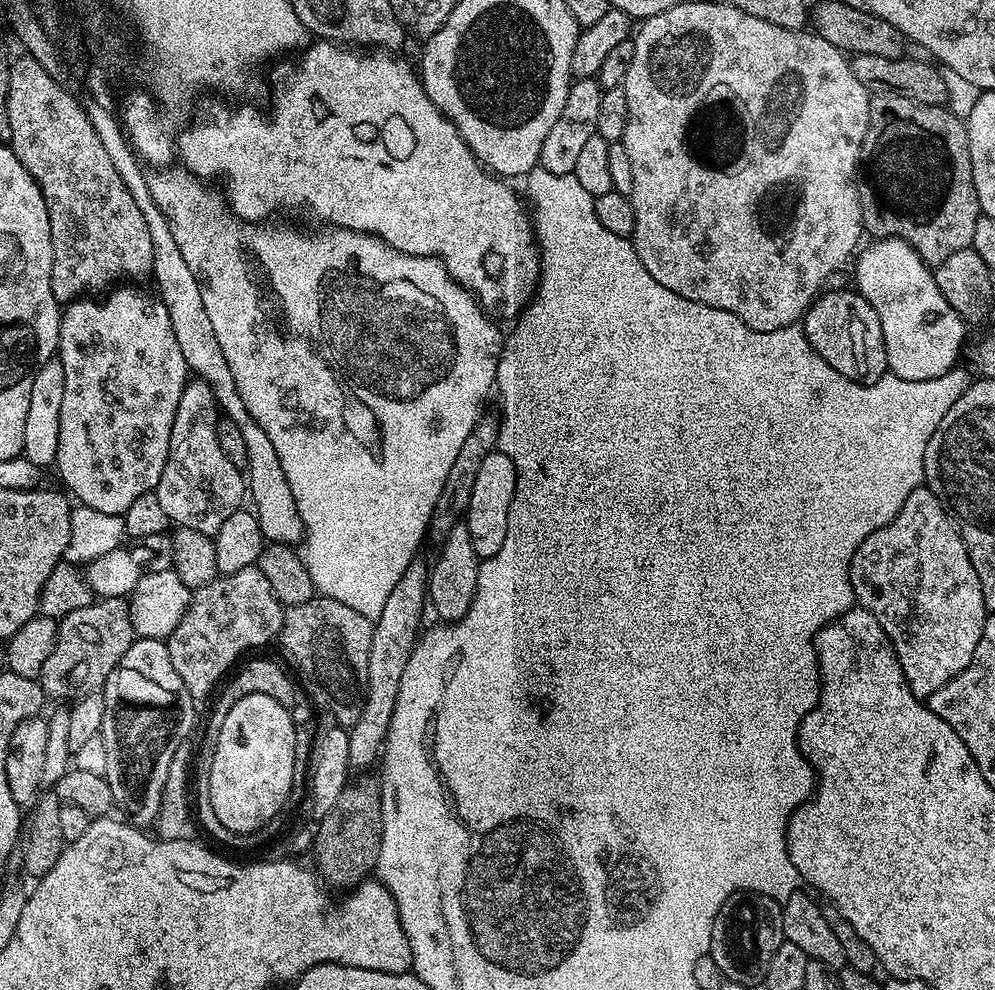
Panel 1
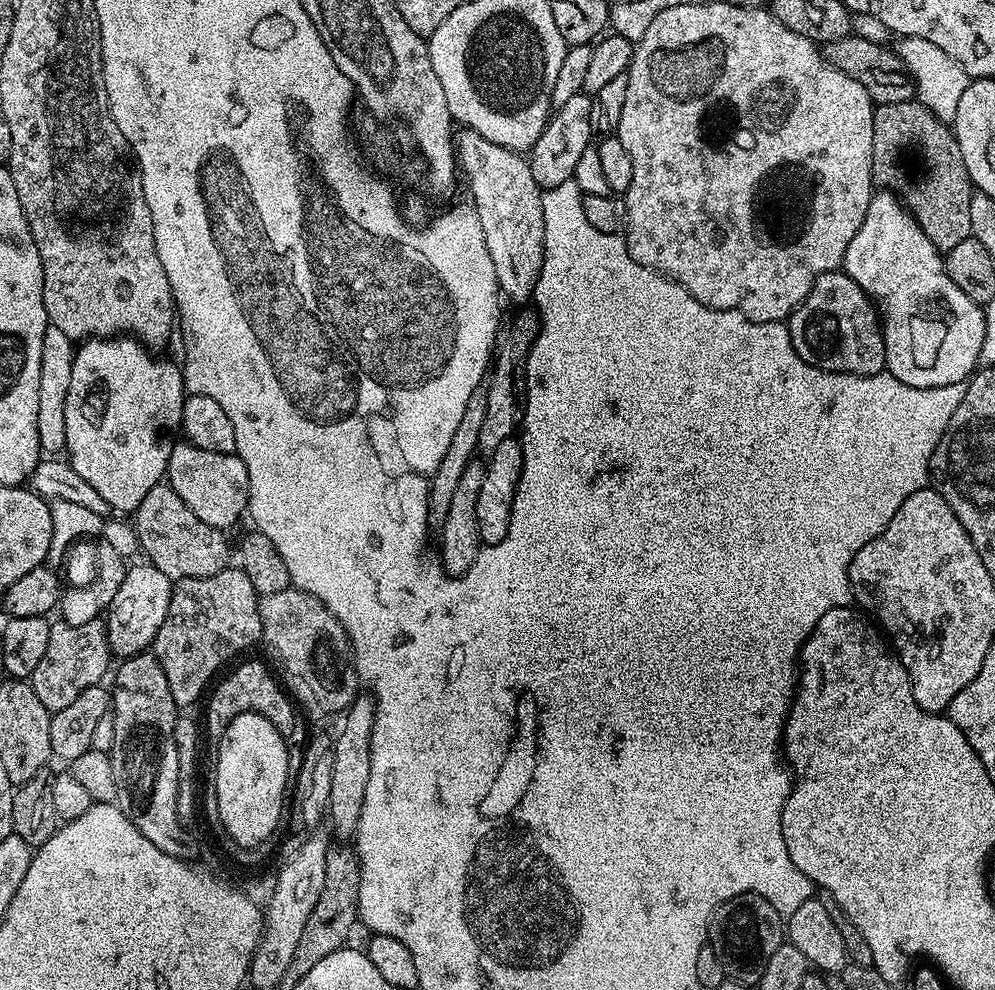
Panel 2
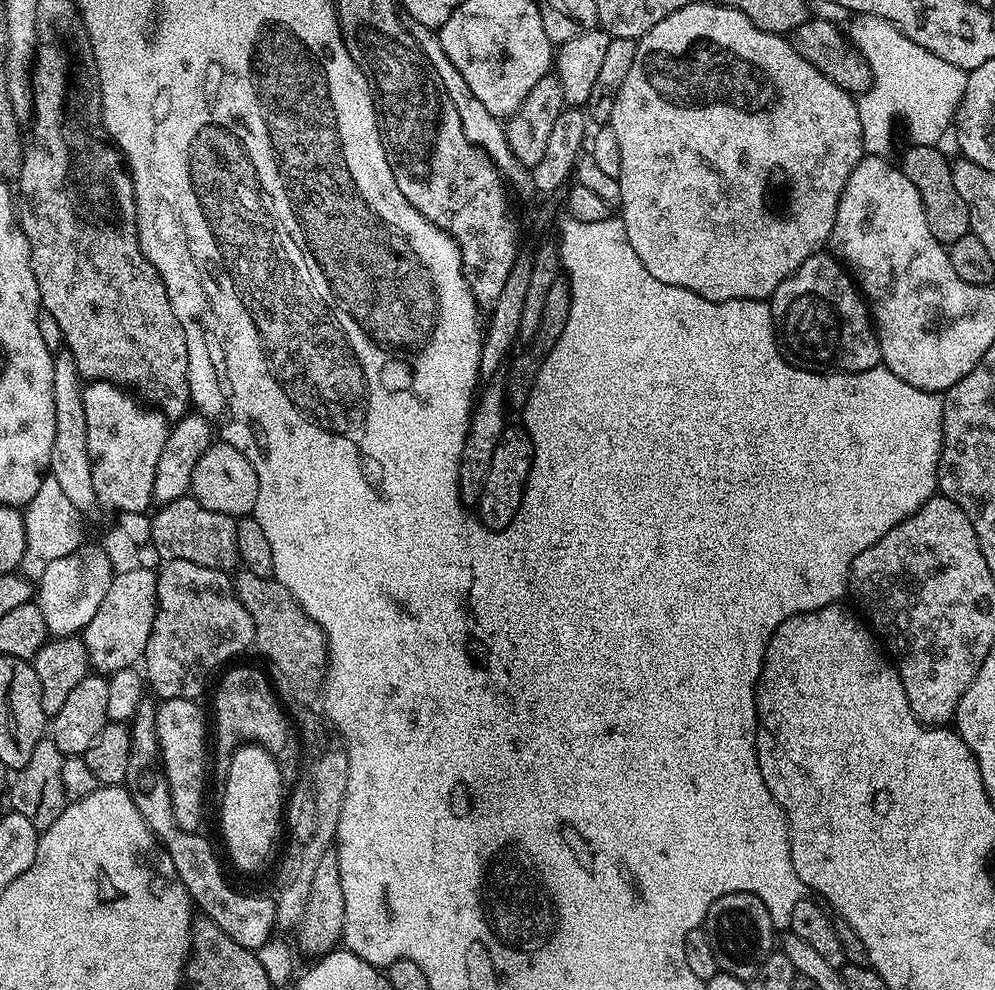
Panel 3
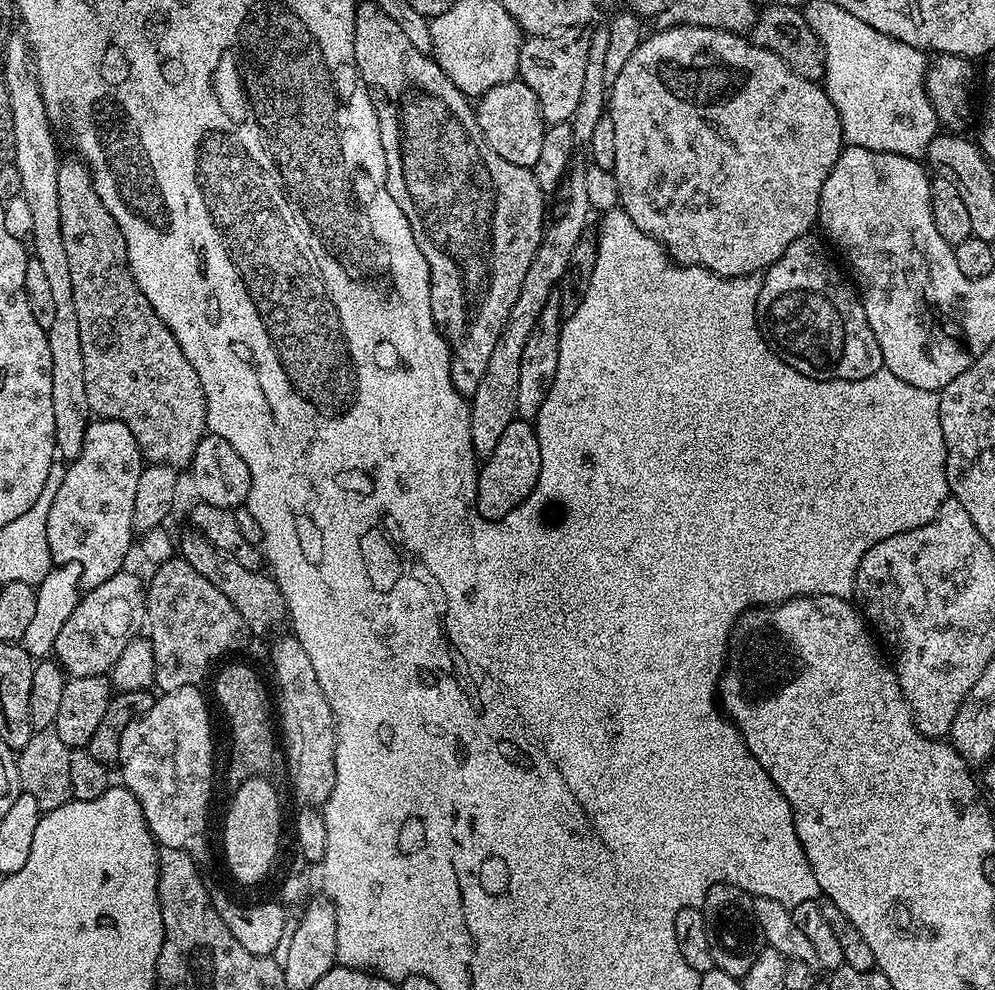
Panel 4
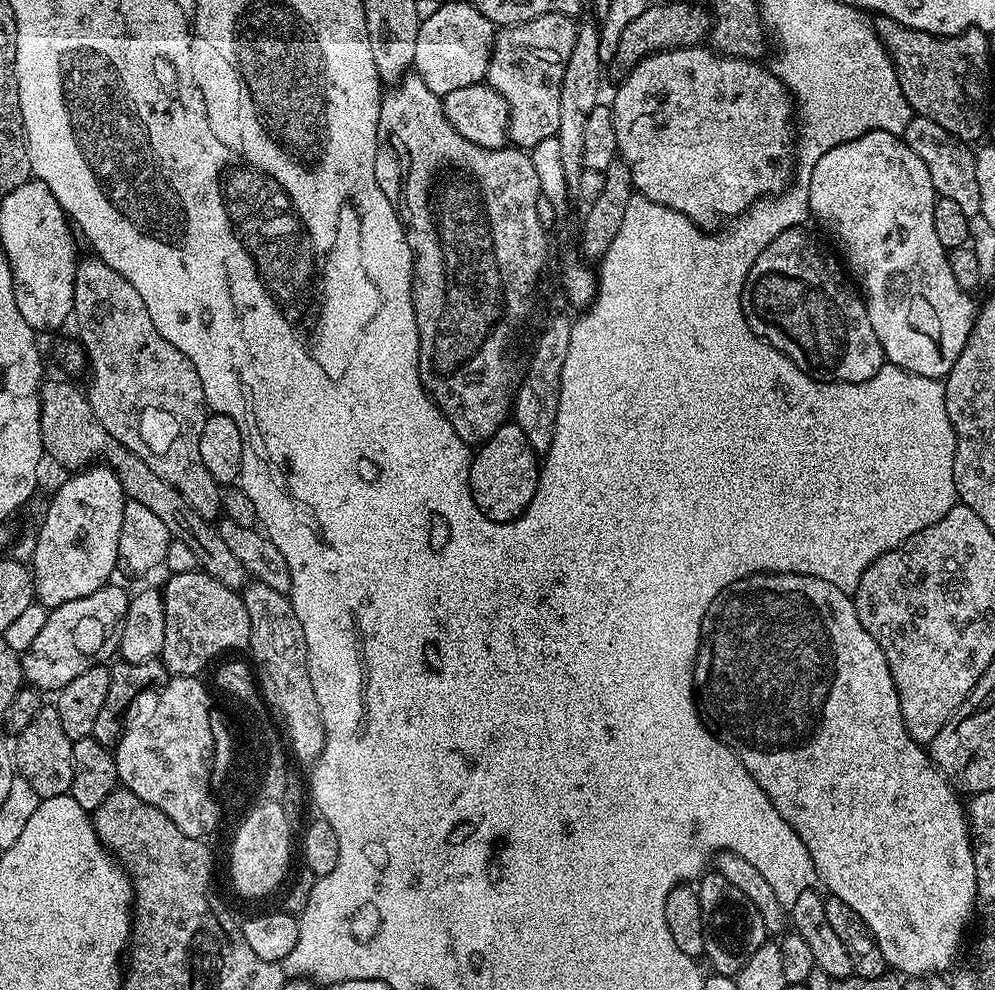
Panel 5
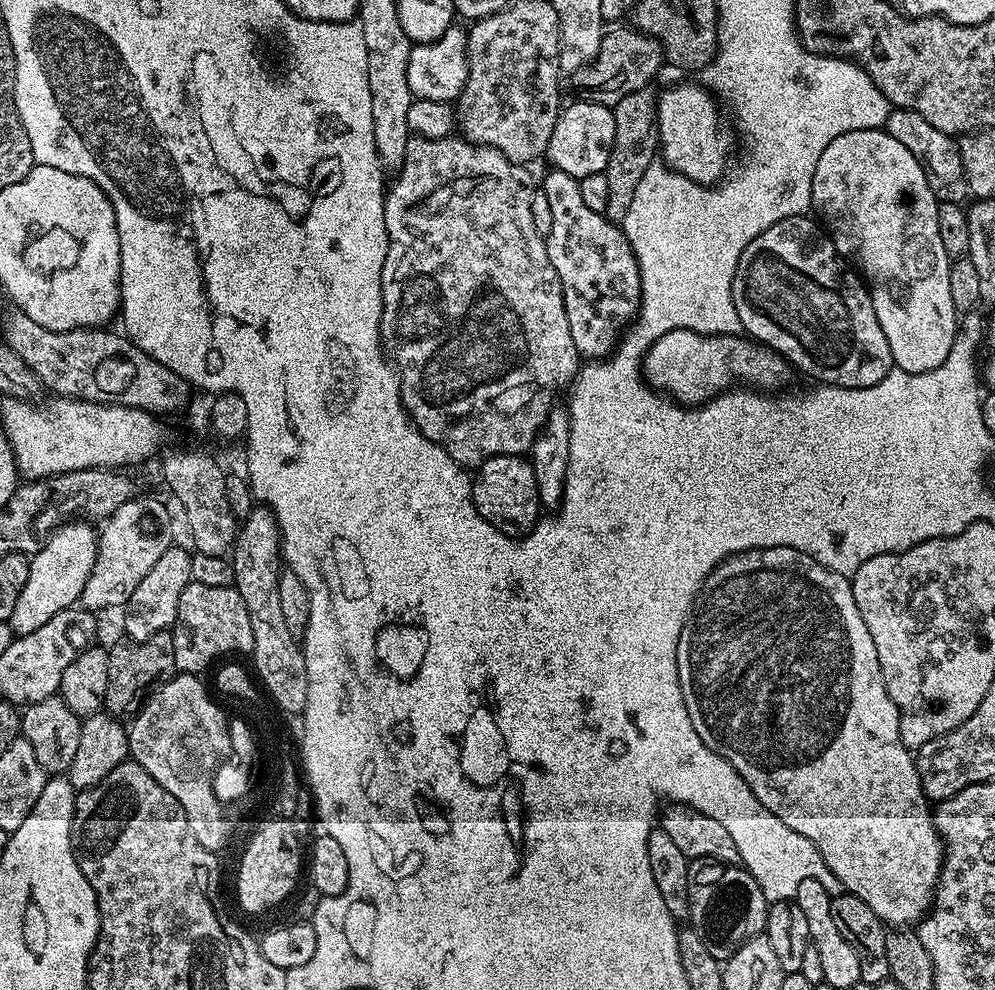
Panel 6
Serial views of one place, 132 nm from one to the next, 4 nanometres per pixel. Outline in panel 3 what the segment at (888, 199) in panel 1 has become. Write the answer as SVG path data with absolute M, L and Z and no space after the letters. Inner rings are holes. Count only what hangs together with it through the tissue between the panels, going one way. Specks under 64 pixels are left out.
M912 144L898 160L900 171L914 182L914 190L918 190L918 198L922 198L922 206L926 210L926 226L930 226L930 234L939 244L950 245L958 242L958 238L969 235L970 212L966 202L962 202L958 189L954 187L954 174L949 157L940 153L941 149L933 145Z

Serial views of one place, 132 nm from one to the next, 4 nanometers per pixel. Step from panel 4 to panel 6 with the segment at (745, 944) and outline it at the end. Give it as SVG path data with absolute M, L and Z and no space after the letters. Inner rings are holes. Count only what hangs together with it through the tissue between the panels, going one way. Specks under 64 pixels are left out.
M700 862L691 869L690 879L690 924L699 932L710 954L714 954L717 960L729 960L746 941L764 932L770 901L764 897L763 887L747 868L719 862Z

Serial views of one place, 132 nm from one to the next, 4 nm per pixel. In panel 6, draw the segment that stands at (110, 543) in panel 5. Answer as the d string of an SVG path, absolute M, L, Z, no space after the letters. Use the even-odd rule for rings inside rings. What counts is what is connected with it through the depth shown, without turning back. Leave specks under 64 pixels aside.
M76 518L54 529L44 545L32 553L26 586L22 586L18 602L14 602L14 614L10 621L16 636L34 634L34 630L38 630L38 626L46 626L54 614L73 607L79 601L86 578L90 578L90 570L94 570L97 543L97 529L91 523Z

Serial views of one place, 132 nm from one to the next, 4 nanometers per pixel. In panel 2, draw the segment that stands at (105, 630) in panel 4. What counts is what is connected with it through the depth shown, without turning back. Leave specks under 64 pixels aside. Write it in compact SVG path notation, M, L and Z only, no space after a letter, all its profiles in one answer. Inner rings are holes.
M147 562L136 564L133 568L131 565L125 571L122 586L118 586L118 594L114 594L108 607L104 626L113 657L127 658L151 649L158 626L166 622L166 610L170 610L173 583L169 576L162 574L162 570Z

